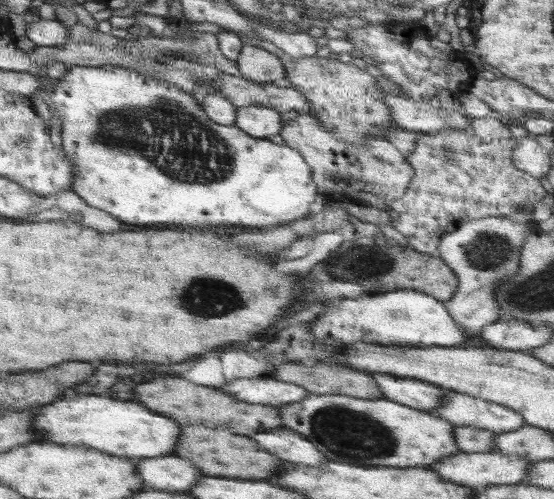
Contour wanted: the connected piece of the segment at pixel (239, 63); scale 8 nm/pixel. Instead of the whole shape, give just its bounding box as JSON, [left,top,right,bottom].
[234,44,286,83]

